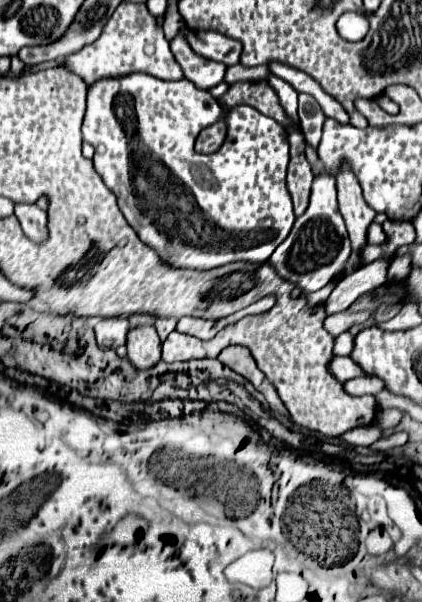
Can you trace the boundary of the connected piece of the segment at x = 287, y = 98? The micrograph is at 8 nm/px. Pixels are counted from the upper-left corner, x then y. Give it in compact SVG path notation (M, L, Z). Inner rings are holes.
M269 75L265 81L269 83L271 89L279 91L279 101L285 107L285 113L293 119L293 123L299 123L299 117L297 117L297 91L289 83L285 83L283 79L279 79L275 75Z

